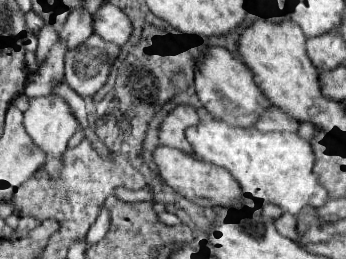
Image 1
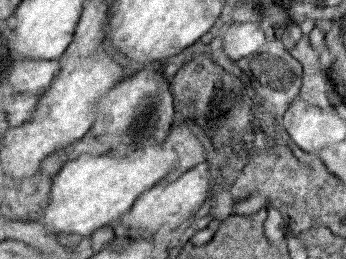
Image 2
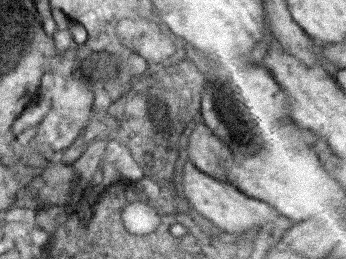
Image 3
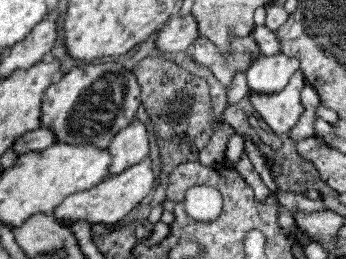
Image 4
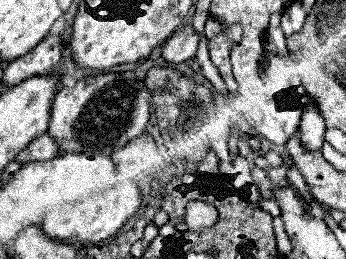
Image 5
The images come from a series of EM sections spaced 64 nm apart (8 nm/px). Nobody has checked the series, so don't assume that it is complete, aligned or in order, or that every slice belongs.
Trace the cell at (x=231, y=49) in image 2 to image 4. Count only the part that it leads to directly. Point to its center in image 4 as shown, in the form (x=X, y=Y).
(x=180, y=33)

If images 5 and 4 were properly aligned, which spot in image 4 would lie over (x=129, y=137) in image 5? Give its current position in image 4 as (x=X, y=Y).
(x=116, y=133)

